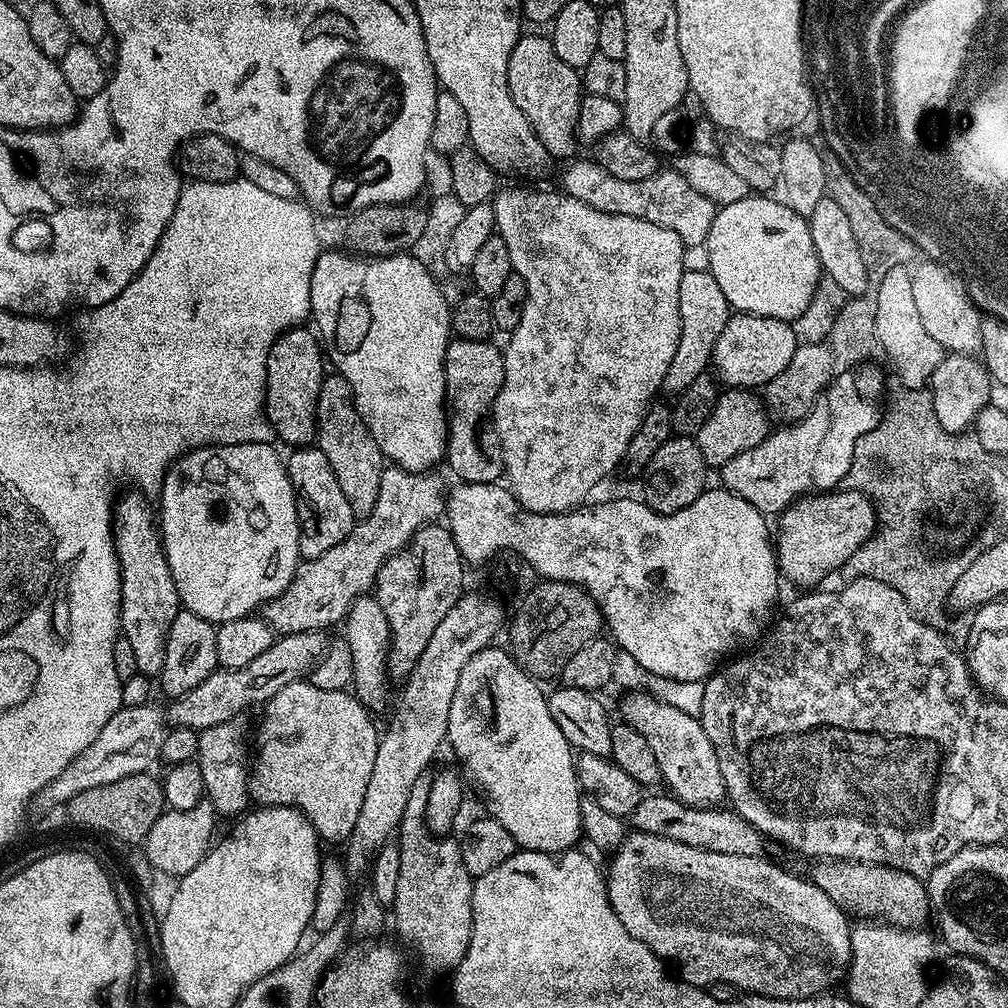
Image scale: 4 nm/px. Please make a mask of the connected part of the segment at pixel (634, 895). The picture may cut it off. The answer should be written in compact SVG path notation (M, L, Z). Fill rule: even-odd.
M633 831L625 835L619 848L615 849L612 865L606 868L606 883L608 885L608 901L618 914L622 926L638 942L642 942L650 951L661 960L667 962L678 973L679 979L685 984L695 984L697 988L707 989L714 982L733 984L736 989L744 994L758 996L772 996L776 1000L805 1000L807 996L823 993L831 984L836 984L845 979L848 966L852 963L852 928L848 924L849 917L845 909L835 904L811 879L795 876L776 864L771 864L764 856L739 856L738 854L714 854L710 850L698 850L694 846L675 844L670 838L658 838L654 834Z

